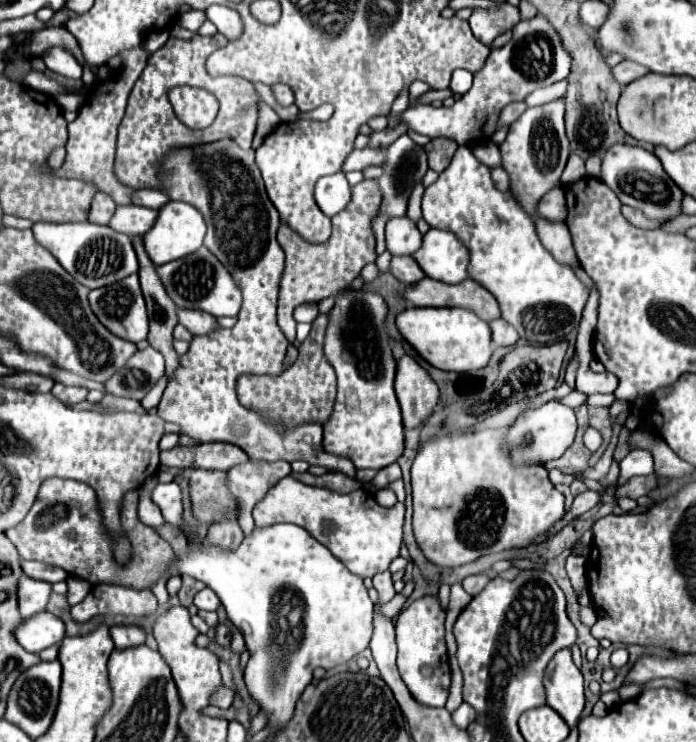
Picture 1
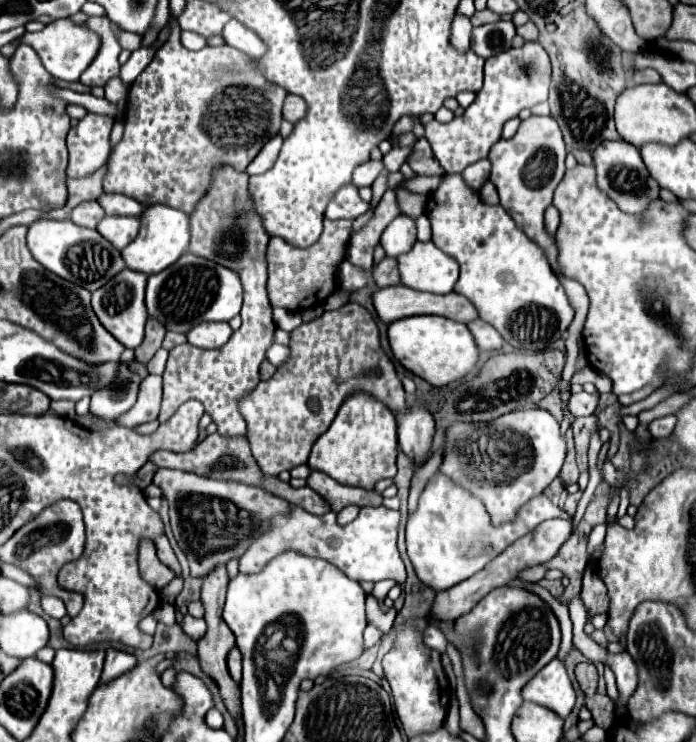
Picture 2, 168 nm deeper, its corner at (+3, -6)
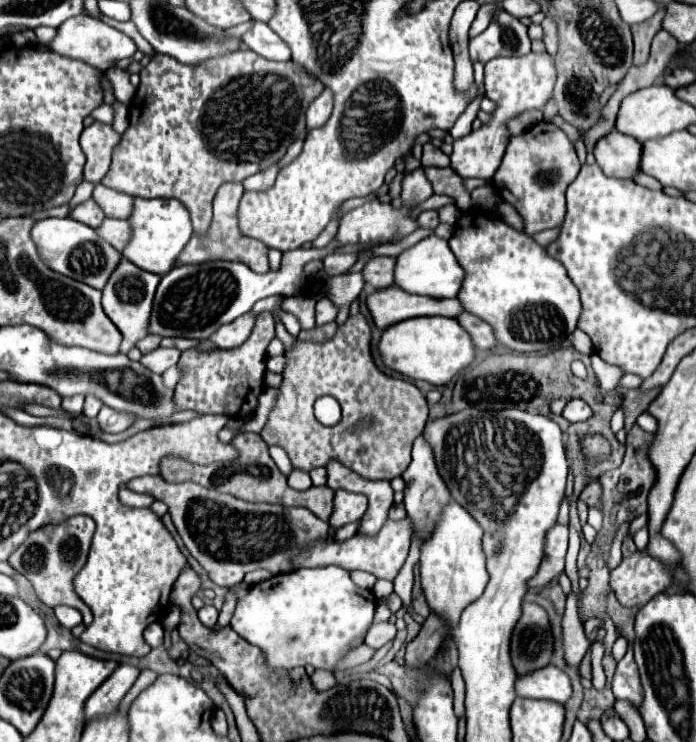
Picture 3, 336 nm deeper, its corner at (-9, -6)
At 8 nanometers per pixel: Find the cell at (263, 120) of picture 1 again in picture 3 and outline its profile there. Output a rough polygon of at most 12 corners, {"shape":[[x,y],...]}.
{"shape":[[278,165],[244,179],[246,191],[266,191],[274,185]]}

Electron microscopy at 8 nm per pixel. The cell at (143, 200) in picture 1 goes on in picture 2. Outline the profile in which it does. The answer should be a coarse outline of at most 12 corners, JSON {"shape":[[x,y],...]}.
{"shape":[[102,193],[106,215],[140,217],[146,205],[126,195]]}

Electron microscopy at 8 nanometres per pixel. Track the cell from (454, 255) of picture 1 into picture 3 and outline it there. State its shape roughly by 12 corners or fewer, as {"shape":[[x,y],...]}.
{"shape":[[430,235],[396,257],[394,285],[456,297],[464,281],[448,241]]}

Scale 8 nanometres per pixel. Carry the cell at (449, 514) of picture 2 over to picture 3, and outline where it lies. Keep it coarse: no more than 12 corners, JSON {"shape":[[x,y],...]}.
{"shape":[[456,501],[420,549],[430,611],[450,629],[484,593],[482,529]]}

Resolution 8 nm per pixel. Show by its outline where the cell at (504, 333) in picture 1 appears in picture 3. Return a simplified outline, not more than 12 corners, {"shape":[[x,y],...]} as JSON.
{"shape":[[472,313],[456,321],[472,337],[476,349],[496,347],[492,327]]}

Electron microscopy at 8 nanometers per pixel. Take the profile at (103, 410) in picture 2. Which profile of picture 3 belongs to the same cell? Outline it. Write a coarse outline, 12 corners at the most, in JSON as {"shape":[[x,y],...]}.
{"shape":[[110,407],[98,413],[100,429],[122,433],[134,423],[130,415]]}

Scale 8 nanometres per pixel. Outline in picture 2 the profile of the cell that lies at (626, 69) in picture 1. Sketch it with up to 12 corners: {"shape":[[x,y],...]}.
{"shape":[[640,69],[632,75],[634,83],[660,83],[654,69]]}

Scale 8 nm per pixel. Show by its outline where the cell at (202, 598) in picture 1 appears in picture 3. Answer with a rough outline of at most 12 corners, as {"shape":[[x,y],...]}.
{"shape":[[204,605],[198,611],[206,627],[218,621],[218,611],[212,605]]}

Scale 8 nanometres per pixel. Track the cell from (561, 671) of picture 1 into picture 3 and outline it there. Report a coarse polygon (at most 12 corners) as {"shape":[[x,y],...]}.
{"shape":[[554,665],[516,679],[516,693],[528,699],[566,703],[570,679]]}

